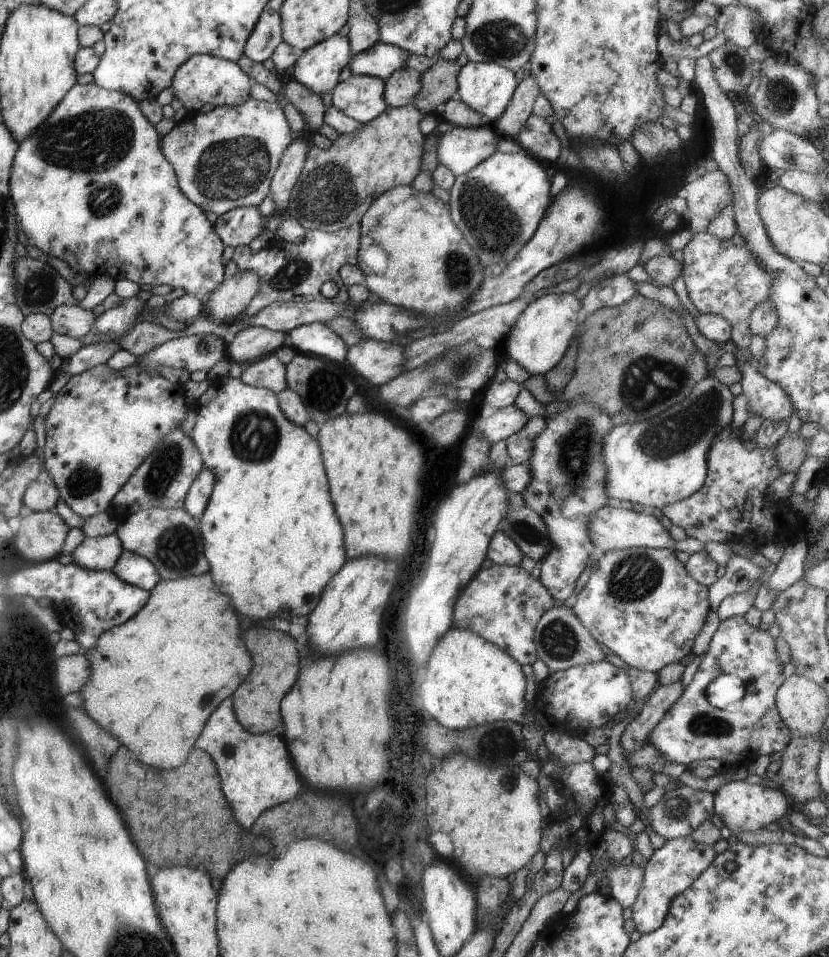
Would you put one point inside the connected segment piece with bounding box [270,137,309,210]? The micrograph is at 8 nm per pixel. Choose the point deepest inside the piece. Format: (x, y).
(290, 167)

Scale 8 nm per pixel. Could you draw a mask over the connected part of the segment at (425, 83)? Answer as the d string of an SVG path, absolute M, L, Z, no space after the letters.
M438 60L420 74L420 92L411 104L422 114L436 114L442 105L455 97L458 89L456 76L461 68L455 60Z

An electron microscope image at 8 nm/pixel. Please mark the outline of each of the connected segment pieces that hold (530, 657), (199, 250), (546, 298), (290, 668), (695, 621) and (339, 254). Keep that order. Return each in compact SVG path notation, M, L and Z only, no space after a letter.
M486 564L458 596L454 604L453 627L482 636L510 654L520 665L530 666L537 660L534 630L542 614L552 608L554 603L550 592L540 584L539 578L533 578L519 565Z
M77 83L71 90L66 92L62 102L46 116L45 123L30 134L29 138L24 138L13 159L12 177L9 181L10 195L13 203L16 204L18 223L22 225L22 230L28 243L48 257L58 258L67 263L75 272L84 272L88 275L87 286L105 274L108 264L110 266L120 266L126 264L124 276L128 274L128 279L141 286L164 285L173 289L183 288L186 294L194 294L200 300L208 294L218 290L218 286L224 282L225 266L222 263L222 255L225 245L216 234L215 226L206 218L202 208L193 204L180 190L178 178L174 168L162 154L162 137L156 131L154 125L146 119L140 110L140 102L130 97L130 94L122 94L114 90L100 88L93 84L82 85Z
M573 293L546 294L530 302L518 316L512 330L502 339L502 349L530 375L546 375L564 358L580 327L583 305Z
M248 628L242 632L242 640L246 642L246 650L252 658L252 669L246 680L232 694L234 712L242 728L250 734L268 733L282 725L281 703L284 696L292 690L301 670L299 641L287 633L266 628Z
M630 547L626 549L614 549L610 552L598 555L597 567L592 571L592 575L588 578L586 586L582 588L580 594L576 596L576 604L574 604L573 612L580 620L580 623L592 634L592 637L598 644L606 646L613 654L620 657L631 668L637 670L658 673L666 664L672 662L680 662L688 654L692 653L695 638L704 626L704 621L710 610L709 606L709 588L699 584L686 572L686 568L680 560L676 560L674 552L671 550L654 550L652 548Z
M351 225L335 232L321 232L317 229L306 229L304 240L298 244L289 244L273 239L270 244L254 252L250 246L238 246L233 260L240 268L240 272L258 274L258 293L252 298L246 308L244 316L250 318L262 308L266 308L275 301L292 302L322 302L327 299L321 294L322 285L331 281L338 286L338 294L328 299L332 304L343 304L349 299L348 287L338 274L338 270L345 265L358 265L358 250L360 243L360 225Z

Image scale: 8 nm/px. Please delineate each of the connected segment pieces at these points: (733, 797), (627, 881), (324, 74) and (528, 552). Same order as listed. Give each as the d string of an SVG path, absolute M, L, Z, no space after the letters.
M729 781L715 792L713 810L722 819L732 834L736 832L757 832L782 821L791 810L791 803L780 789L768 788L745 781Z
M644 859L640 866L618 865L608 872L611 886L606 891L614 900L616 900L623 909L632 907L640 893L640 886L644 881L644 866L648 860Z
M336 34L302 51L294 64L294 79L322 96L339 84L340 73L349 65L351 57L348 38Z
M509 507L506 516L498 524L498 531L506 534L522 550L523 556L534 562L540 562L552 550L546 524L529 507Z

